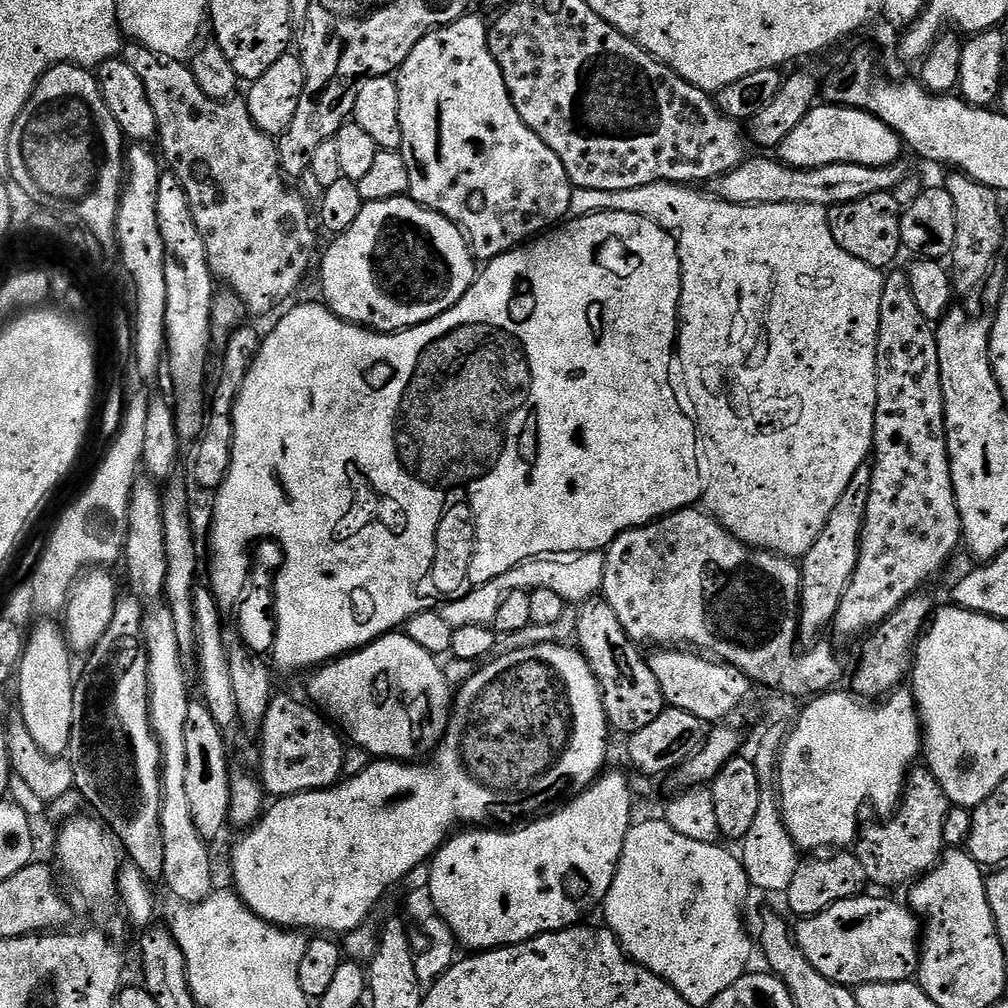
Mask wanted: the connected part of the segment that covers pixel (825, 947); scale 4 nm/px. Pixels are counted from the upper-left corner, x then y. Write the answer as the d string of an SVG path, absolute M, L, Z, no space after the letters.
M861 894L849 900L839 900L816 916L806 916L795 925L796 945L806 954L810 966L826 978L839 984L859 986L912 980L920 967L920 941L922 924L911 908L896 900L883 900L880 896Z

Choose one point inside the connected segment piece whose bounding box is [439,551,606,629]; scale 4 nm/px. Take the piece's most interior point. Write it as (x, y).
(581, 578)

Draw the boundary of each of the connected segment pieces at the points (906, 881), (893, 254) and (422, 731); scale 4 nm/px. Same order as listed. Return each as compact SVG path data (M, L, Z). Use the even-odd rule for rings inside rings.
M916 766L913 767L912 771L908 774L908 781L904 783L904 795L900 797L900 806L892 813L891 816L887 817L883 822L876 822L880 824L872 824L869 826L861 827L858 833L858 839L854 845L854 854L858 858L858 862L862 862L862 870L866 870L866 878L868 879L868 884L874 886L877 884L880 888L896 888L899 884L904 884L903 886L911 885L913 882L920 879L920 877L925 876L927 872L931 872L937 864L940 863L946 849L944 846L944 839L942 838L942 829L944 823L946 822L946 814L948 813L950 807L950 801L946 790L942 790L942 786L938 782L938 778L934 778L934 774L927 768L927 766Z
M892 192L870 194L866 198L858 198L858 202L846 202L837 208L828 209L830 234L834 234L834 242L846 250L858 262L866 262L866 266L874 266L888 270L902 253L902 230L900 229L900 213L902 209Z
M397 630L380 637L373 644L367 644L346 656L337 656L335 660L321 664L314 674L309 675L312 677L308 680L307 699L319 705L329 721L336 722L336 719L340 719L339 727L343 735L355 747L365 748L369 757L416 762L427 757L444 739L444 729L448 719L452 717L454 688L448 685L440 664L441 661L437 657L422 650L418 642L414 642L403 631Z

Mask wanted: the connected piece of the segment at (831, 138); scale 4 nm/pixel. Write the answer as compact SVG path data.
M820 102L808 111L806 118L802 118L802 122L798 122L794 131L780 143L778 156L792 168L817 168L831 164L881 168L897 163L901 159L900 151L905 151L905 148L899 134L890 130L890 126L886 126L886 122L882 122L874 114L860 108Z

